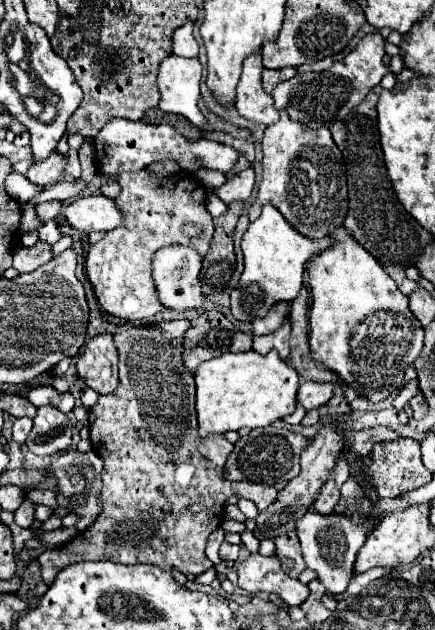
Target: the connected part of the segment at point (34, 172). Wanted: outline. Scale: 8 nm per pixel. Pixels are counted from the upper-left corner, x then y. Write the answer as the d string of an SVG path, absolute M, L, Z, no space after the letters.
M53 151L47 161L41 161L41 163L35 163L33 167L29 167L29 171L25 173L25 177L27 177L33 185L51 187L53 183L57 183L59 175L63 173L65 163L67 163L67 159L65 159L63 155L57 155L57 153Z

